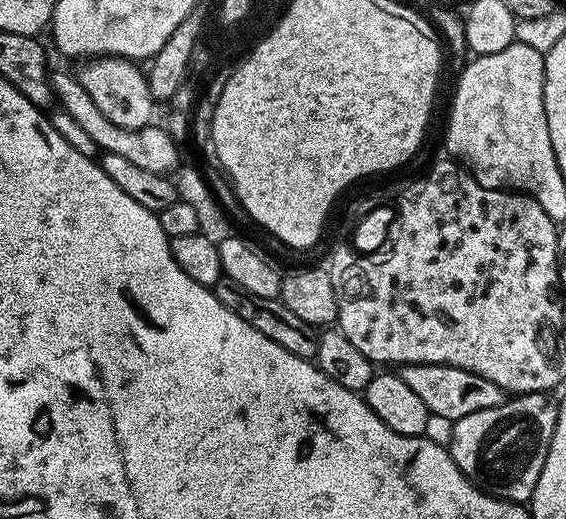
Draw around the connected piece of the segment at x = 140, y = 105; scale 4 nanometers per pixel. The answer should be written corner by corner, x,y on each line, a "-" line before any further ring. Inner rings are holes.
93,57
82,62
80,67
81,71
76,72
77,80
83,85
83,89
87,89
91,101
95,101
99,113
103,113
107,121
128,131
148,127
154,122
155,100
149,92
146,72
142,68
140,71
136,62
116,57

